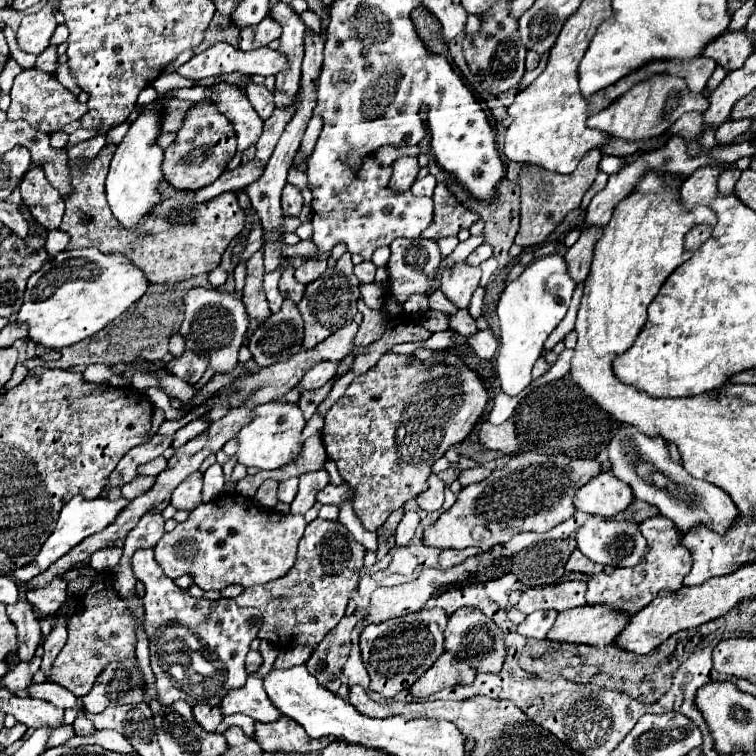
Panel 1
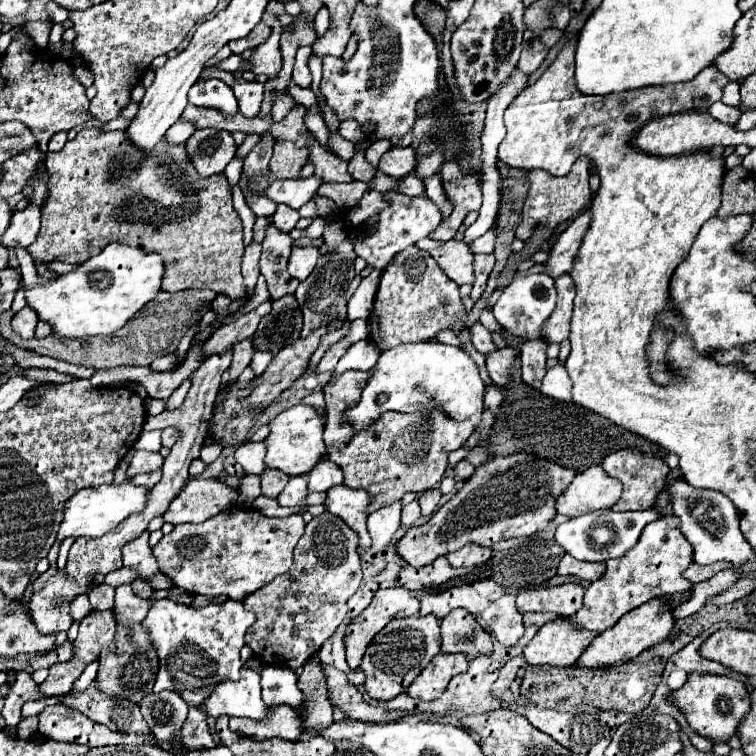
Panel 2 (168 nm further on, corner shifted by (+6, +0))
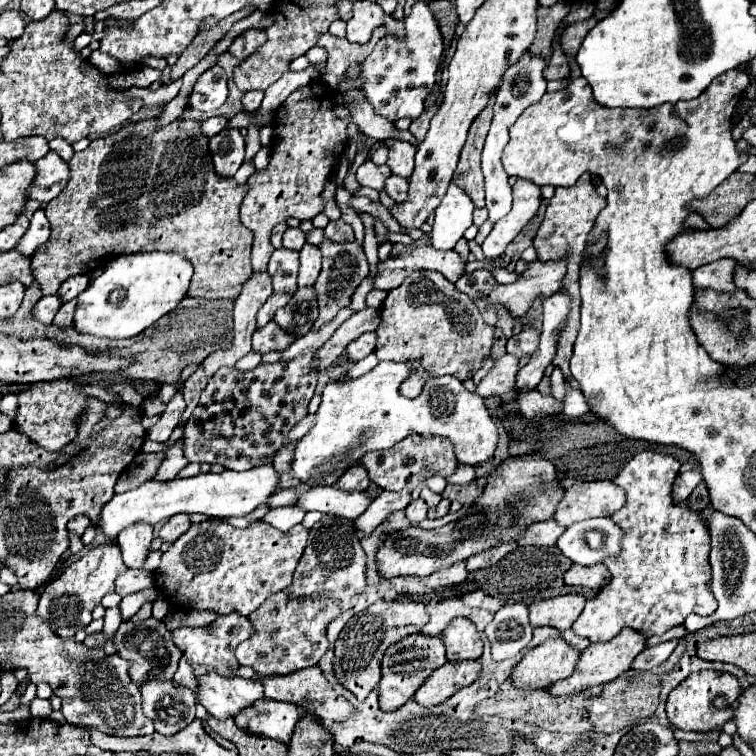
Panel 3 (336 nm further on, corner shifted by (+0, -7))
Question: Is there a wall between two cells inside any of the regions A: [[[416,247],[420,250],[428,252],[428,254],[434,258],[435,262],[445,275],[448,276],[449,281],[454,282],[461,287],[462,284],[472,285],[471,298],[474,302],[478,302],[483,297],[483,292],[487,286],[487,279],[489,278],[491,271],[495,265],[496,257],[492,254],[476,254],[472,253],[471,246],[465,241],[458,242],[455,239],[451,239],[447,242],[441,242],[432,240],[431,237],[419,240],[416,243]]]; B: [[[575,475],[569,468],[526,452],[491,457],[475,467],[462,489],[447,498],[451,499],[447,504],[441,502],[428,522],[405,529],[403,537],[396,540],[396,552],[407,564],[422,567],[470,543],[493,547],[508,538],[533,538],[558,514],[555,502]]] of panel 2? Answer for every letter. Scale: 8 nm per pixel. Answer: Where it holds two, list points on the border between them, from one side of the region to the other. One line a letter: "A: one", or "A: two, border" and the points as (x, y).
A: two, border (473, 253), (472, 271), (474, 282), (471, 284)
B: one

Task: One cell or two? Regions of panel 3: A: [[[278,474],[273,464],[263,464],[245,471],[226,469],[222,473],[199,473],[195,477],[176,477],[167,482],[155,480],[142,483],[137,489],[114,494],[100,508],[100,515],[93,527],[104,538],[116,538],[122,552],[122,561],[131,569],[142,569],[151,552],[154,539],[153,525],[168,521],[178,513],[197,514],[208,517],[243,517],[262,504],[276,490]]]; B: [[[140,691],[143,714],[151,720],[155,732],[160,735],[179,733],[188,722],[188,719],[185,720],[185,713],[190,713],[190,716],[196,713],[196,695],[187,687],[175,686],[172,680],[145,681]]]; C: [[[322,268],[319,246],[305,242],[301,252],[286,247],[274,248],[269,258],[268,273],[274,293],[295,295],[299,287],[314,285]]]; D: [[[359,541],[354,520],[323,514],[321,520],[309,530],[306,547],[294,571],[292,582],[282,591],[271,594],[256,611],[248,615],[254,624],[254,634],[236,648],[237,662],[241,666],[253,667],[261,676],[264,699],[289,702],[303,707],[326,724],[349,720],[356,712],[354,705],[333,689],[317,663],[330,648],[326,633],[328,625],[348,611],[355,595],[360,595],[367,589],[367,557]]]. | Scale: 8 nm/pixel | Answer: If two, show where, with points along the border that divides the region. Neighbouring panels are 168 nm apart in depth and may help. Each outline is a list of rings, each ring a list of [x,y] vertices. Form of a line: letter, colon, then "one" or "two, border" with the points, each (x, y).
A: two, border (152, 526), (145, 523), (136, 523), (126, 526), (115, 537)
B: one
C: two, border (300, 252), (297, 269), (297, 284), (299, 286)
D: two, border (316, 666), (309, 666), (288, 674), (261, 676)

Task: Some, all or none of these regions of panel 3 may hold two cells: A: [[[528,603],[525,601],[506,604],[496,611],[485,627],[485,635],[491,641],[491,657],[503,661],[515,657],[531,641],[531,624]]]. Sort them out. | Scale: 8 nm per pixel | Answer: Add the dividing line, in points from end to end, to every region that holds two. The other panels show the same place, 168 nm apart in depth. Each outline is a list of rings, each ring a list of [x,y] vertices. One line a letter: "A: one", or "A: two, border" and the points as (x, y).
A: one

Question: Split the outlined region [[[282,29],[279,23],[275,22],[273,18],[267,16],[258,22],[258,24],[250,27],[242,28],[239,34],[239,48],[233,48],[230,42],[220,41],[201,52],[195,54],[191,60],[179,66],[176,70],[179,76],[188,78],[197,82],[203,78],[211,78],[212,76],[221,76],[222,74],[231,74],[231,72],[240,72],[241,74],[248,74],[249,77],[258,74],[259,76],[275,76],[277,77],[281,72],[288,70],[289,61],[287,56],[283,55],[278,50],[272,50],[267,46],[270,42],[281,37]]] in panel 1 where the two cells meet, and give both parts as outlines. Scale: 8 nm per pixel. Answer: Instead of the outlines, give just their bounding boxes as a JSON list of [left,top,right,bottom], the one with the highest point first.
[[239,16,282,51],[176,41,289,82]]

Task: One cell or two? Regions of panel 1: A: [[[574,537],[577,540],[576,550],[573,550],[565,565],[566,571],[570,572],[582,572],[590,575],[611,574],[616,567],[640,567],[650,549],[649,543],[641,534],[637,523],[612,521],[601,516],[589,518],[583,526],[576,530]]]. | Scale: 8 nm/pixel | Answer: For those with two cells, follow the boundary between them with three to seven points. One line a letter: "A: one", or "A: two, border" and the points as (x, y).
A: two, border (576, 549), (596, 563), (615, 567)

